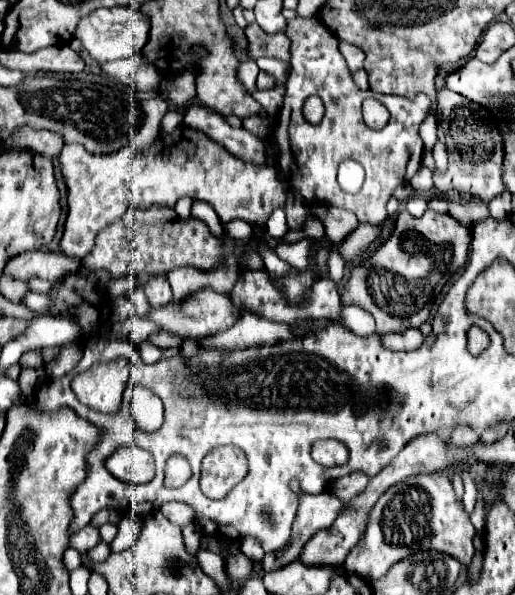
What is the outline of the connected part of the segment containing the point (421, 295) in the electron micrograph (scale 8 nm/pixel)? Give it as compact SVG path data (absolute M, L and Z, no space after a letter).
M405 210L399 212L397 220L395 220L395 228L391 230L389 238L377 246L375 254L367 260L359 260L357 264L351 266L349 278L341 288L341 302L343 302L343 306L355 304L355 306L367 310L375 318L379 334L403 332L407 328L419 328L426 323L431 314L431 308L435 306L443 288L455 276L459 266L463 266L467 262L471 230L463 222L455 220L451 214L441 214L441 222L437 222L437 214L439 212L435 212L435 210L427 210L421 218L413 218Z

